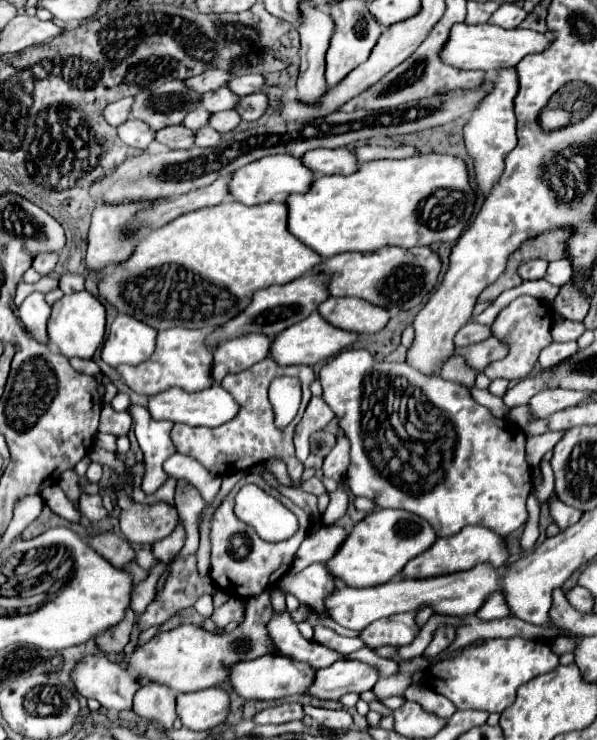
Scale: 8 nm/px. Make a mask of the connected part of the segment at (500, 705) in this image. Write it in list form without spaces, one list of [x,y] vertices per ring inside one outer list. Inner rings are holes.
[[[484,639],[480,645],[464,647],[456,657],[440,661],[426,671],[430,687],[446,695],[456,709],[478,709],[488,713],[502,713],[516,699],[516,689],[530,679],[556,669],[558,655],[552,653],[550,643],[544,639]]]

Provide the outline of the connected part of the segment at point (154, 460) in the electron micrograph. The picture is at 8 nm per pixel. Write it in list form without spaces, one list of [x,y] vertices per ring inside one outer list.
[[[130,405],[128,411],[134,417],[136,439],[140,443],[140,449],[144,453],[144,463],[146,463],[142,489],[146,493],[154,493],[168,479],[168,475],[162,469],[162,463],[176,453],[176,447],[172,445],[172,439],[170,439],[170,431],[174,423],[152,419],[148,409],[140,405]]]

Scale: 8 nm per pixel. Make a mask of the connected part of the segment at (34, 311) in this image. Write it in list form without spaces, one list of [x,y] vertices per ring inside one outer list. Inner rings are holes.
[[[32,293],[20,305],[20,319],[24,327],[36,341],[44,345],[48,345],[48,331],[46,331],[48,317],[50,317],[50,305],[44,301],[42,293]]]

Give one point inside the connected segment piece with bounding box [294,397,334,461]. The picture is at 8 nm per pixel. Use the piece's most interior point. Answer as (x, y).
(317, 414)

